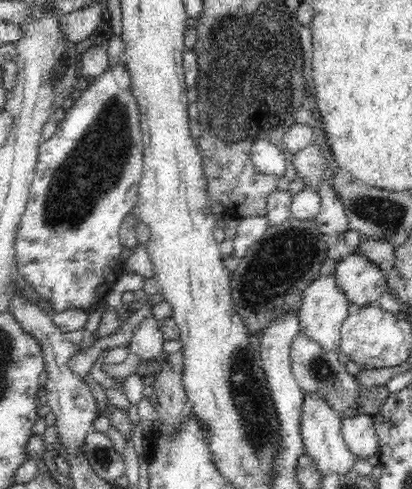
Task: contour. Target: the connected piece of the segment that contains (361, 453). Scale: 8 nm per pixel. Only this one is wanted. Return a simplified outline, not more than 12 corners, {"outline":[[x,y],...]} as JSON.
{"outline":[[370,415],[346,416],[346,447],[356,460],[378,455],[380,440]]}

